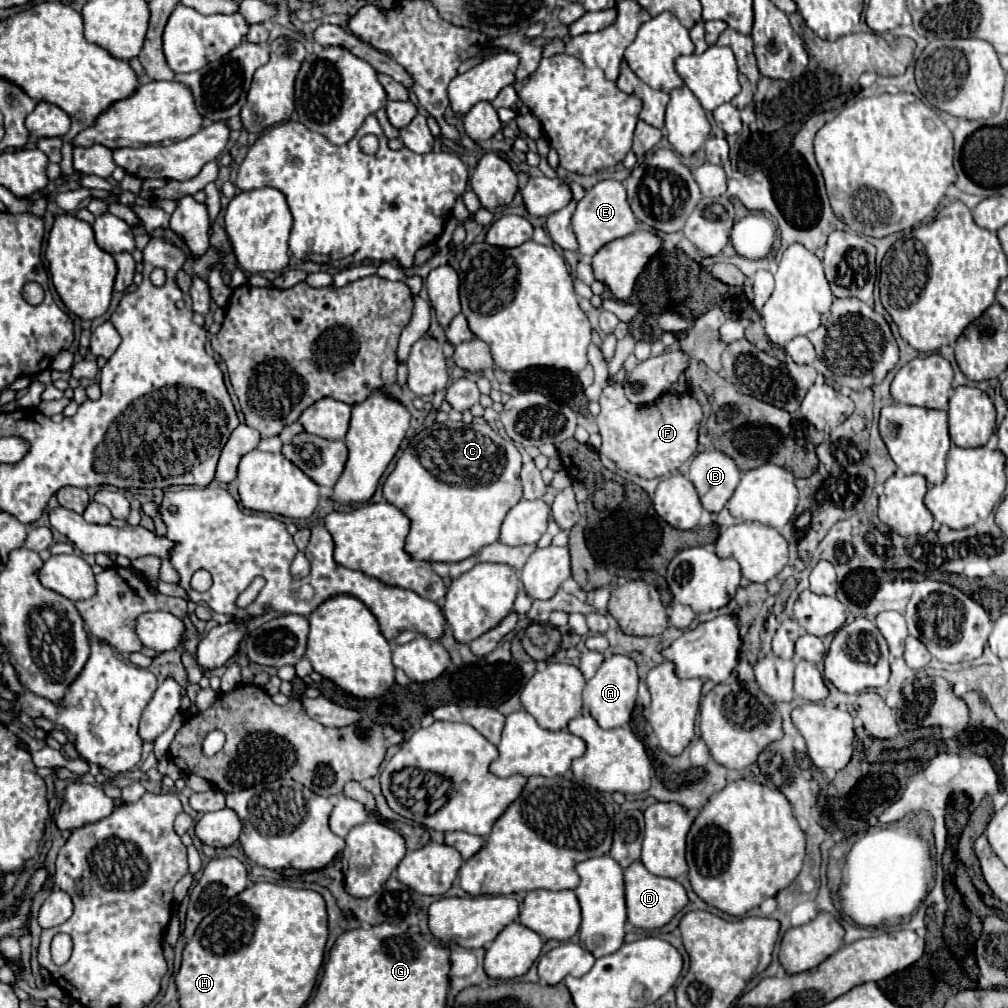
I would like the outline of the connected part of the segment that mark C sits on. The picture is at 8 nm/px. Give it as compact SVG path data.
M435 424L419 432L383 484L383 498L399 508L411 522L411 530L405 538L405 552L413 560L461 562L479 552L483 546L497 542L505 514L521 500L519 472L519 450L509 438L501 438L487 424L469 424L465 428Z

